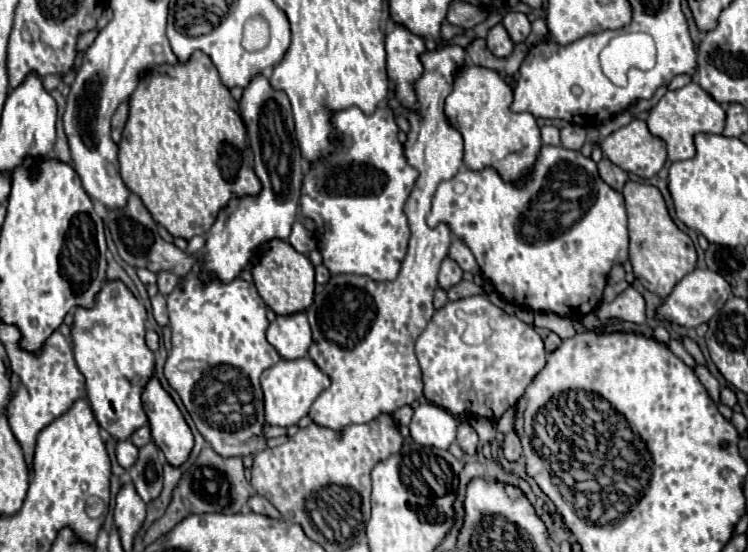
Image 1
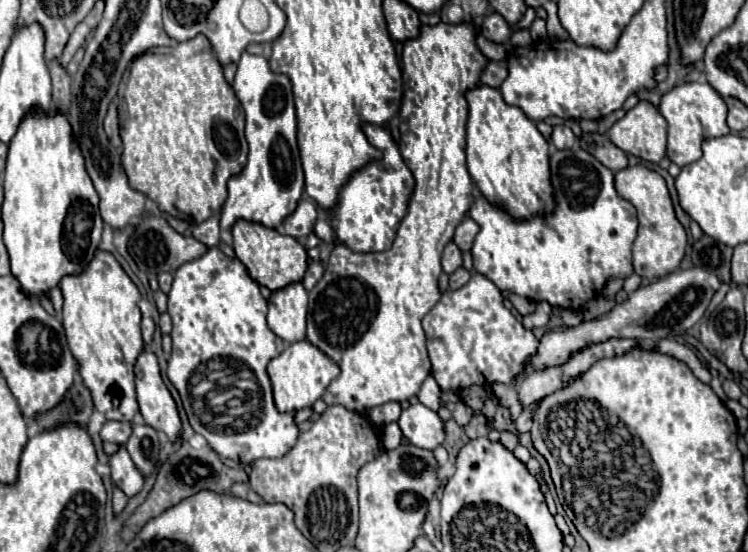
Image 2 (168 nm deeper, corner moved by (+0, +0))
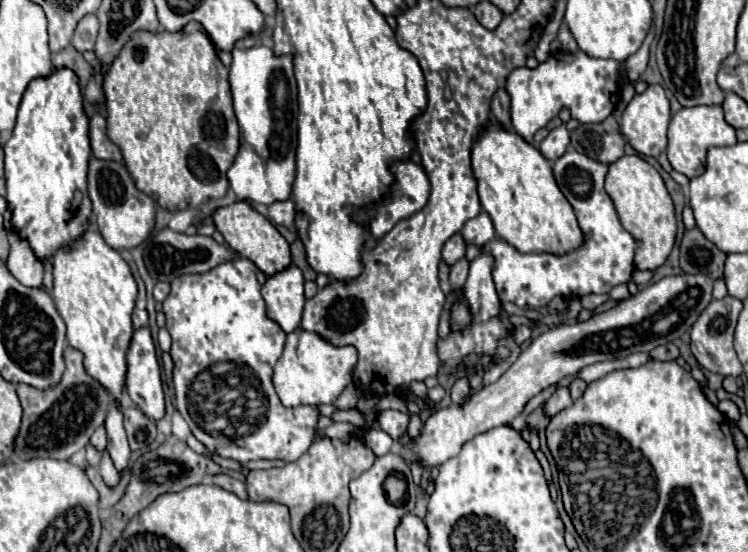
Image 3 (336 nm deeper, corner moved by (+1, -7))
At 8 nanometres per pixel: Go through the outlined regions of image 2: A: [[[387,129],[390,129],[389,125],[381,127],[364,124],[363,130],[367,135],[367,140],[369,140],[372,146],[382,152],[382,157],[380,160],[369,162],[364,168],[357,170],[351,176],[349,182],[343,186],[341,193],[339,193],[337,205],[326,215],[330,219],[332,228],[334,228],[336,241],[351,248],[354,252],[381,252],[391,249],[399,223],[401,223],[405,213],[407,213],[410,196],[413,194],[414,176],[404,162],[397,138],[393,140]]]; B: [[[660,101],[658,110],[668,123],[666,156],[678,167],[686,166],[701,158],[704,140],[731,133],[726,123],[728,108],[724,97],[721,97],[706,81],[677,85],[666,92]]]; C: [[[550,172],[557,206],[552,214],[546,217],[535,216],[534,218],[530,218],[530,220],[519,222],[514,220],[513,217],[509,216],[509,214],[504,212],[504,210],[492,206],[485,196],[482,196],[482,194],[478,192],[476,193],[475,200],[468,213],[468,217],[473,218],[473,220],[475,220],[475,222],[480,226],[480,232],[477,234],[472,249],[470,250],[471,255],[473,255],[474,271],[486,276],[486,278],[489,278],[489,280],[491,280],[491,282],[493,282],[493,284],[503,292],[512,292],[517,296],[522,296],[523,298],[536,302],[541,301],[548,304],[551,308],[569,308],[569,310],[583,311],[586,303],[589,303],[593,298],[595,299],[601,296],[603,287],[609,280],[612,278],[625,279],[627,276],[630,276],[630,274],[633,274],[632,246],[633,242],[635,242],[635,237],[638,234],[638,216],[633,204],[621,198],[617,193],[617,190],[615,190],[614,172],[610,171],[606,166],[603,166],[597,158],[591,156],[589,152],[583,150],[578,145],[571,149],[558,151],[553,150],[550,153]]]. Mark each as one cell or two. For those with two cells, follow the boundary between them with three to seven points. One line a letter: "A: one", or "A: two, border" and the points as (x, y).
A: one
B: one
C: one

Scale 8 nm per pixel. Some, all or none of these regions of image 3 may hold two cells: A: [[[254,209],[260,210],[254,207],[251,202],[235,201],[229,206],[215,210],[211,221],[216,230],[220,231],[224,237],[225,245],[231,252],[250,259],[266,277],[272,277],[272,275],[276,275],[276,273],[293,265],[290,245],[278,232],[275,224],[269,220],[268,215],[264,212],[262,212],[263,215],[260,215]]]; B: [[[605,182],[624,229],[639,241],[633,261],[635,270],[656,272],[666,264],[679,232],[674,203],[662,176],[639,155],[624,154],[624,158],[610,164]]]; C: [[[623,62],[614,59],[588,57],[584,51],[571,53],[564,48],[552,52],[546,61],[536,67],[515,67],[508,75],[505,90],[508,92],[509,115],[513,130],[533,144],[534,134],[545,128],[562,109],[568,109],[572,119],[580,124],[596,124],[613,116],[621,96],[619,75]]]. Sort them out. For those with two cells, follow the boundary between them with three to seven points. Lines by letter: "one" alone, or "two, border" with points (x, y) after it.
A: one
B: one
C: one

